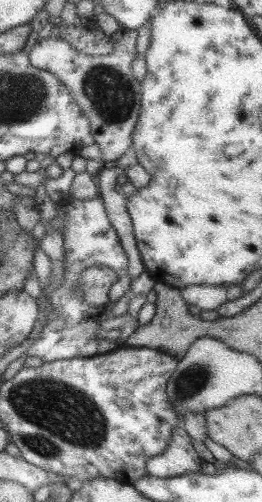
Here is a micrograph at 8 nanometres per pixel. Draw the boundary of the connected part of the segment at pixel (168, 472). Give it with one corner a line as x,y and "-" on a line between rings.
181,427
172,430
171,441
155,457
148,457
146,473
155,477
175,477
185,473
199,472
201,459
191,446
192,439

